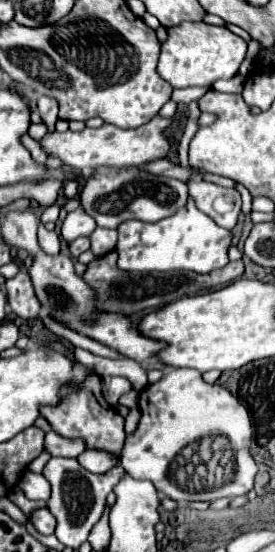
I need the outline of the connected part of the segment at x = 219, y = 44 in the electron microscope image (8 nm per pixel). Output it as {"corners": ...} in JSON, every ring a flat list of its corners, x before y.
{"corners":[[184,21,168,29,168,39,162,43,158,61,158,75,172,87,210,87,218,79,230,79,238,73,240,63,246,55,246,41,228,31,226,27,214,27,204,21]]}

